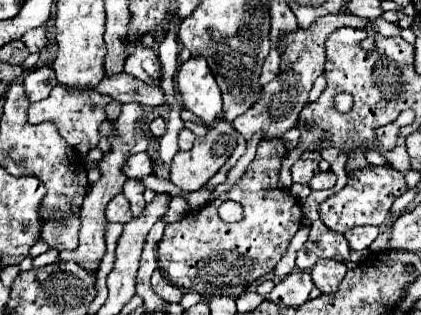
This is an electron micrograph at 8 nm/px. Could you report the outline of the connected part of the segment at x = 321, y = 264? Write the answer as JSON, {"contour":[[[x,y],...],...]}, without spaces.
{"contour":[[[322,259],[322,261],[318,261],[318,265],[314,265],[310,269],[310,275],[312,275],[314,285],[322,293],[334,293],[334,291],[338,291],[338,285],[344,279],[346,271],[348,269],[344,263],[338,263],[332,259]]]}

